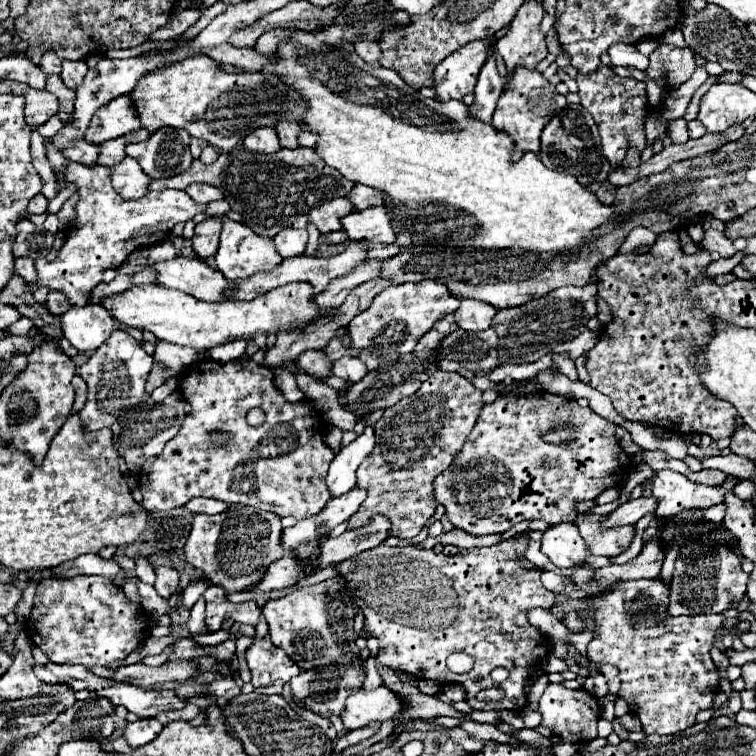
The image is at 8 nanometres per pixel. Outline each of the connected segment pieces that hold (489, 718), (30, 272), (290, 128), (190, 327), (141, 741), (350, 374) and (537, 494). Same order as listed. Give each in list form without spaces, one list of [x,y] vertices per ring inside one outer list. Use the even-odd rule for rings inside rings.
[[[473,711],[473,720],[479,723],[496,724],[501,719],[496,711]]]
[[[20,257],[20,259],[16,259],[16,273],[18,273],[26,283],[30,283],[30,285],[34,285],[36,279],[38,279],[36,265],[34,265],[34,261],[32,261],[30,257]]]
[[[282,121],[278,127],[278,137],[280,137],[280,145],[288,147],[288,149],[296,149],[298,147],[298,135],[300,135],[300,125],[296,121]]]
[[[306,281],[288,283],[284,287],[258,295],[252,301],[228,299],[220,303],[206,303],[188,293],[180,293],[150,283],[150,285],[132,285],[124,293],[108,295],[102,299],[102,305],[120,323],[136,329],[148,329],[160,341],[192,347],[198,351],[208,351],[232,339],[250,341],[256,333],[280,333],[292,329],[302,331],[320,319],[332,319],[336,309],[320,309],[314,297],[316,297],[314,287]]]
[[[138,719],[134,723],[126,723],[124,727],[124,739],[128,741],[128,745],[132,749],[146,745],[148,741],[152,741],[160,731],[162,731],[162,723],[156,719]]]
[[[342,357],[342,359],[332,363],[330,373],[352,385],[352,383],[360,381],[366,375],[366,365],[356,357]]]
[[[534,393],[534,395],[520,395],[520,397],[518,397],[518,395],[500,395],[492,405],[484,405],[484,409],[482,409],[482,413],[480,413],[480,417],[478,417],[478,421],[476,421],[476,427],[474,427],[474,431],[468,435],[462,451],[456,455],[456,459],[452,461],[452,465],[450,465],[444,473],[440,473],[440,475],[436,477],[436,481],[434,481],[434,493],[436,493],[436,501],[446,507],[446,513],[448,513],[448,517],[450,517],[450,521],[452,521],[454,527],[460,527],[460,529],[464,529],[466,533],[472,533],[472,535],[504,533],[504,531],[508,531],[510,527],[514,527],[518,521],[524,521],[524,519],[544,519],[544,521],[548,521],[550,525],[556,525],[556,523],[562,523],[562,521],[574,521],[576,511],[574,511],[574,507],[572,507],[570,503],[572,503],[572,501],[588,501],[588,499],[594,499],[596,495],[604,493],[606,489],[622,485],[624,479],[628,477],[630,469],[632,469],[630,463],[632,463],[630,457],[624,453],[624,449],[618,445],[618,441],[616,441],[616,437],[614,437],[614,423],[602,419],[602,417],[600,417],[598,413],[594,413],[590,407],[582,409],[582,407],[576,405],[574,399],[556,397],[556,395],[552,395],[552,393]],[[564,423],[576,427],[576,435],[578,435],[576,439],[564,441],[564,443],[558,443],[558,445],[546,443],[546,441],[542,439],[544,433],[548,433],[550,429],[554,431],[556,427],[564,427]]]

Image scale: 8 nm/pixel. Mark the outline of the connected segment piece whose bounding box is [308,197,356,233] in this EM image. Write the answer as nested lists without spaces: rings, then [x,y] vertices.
[[[338,197],[334,201],[328,201],[328,203],[312,209],[308,217],[310,217],[310,223],[314,223],[318,227],[320,233],[328,233],[328,231],[342,229],[340,219],[354,211],[356,209],[348,197]]]

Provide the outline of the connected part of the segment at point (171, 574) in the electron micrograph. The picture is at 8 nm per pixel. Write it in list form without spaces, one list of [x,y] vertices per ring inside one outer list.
[[[165,566],[158,567],[154,589],[161,597],[169,598],[169,595],[178,589],[178,579],[180,579],[180,573],[176,569]]]

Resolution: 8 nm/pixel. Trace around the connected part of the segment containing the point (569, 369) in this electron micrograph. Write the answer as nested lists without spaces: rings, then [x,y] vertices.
[[[554,354],[552,366],[555,366],[561,374],[566,375],[570,380],[578,380],[575,361],[564,354]]]

